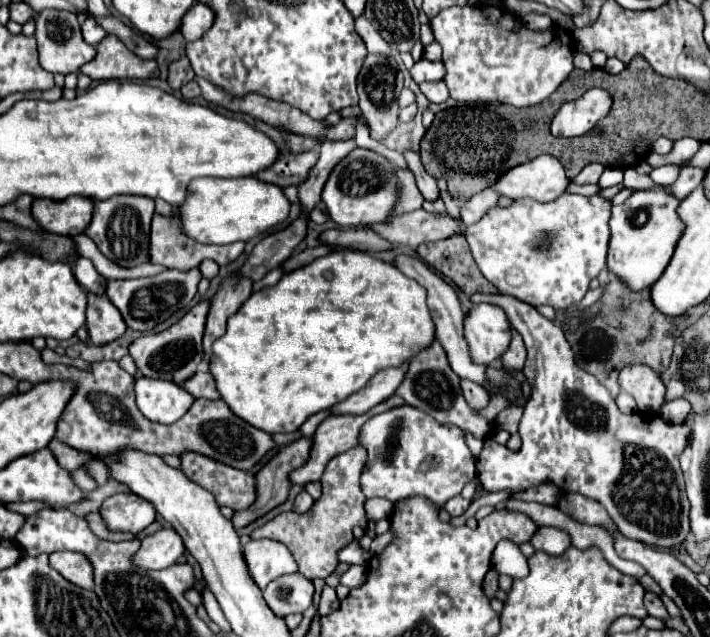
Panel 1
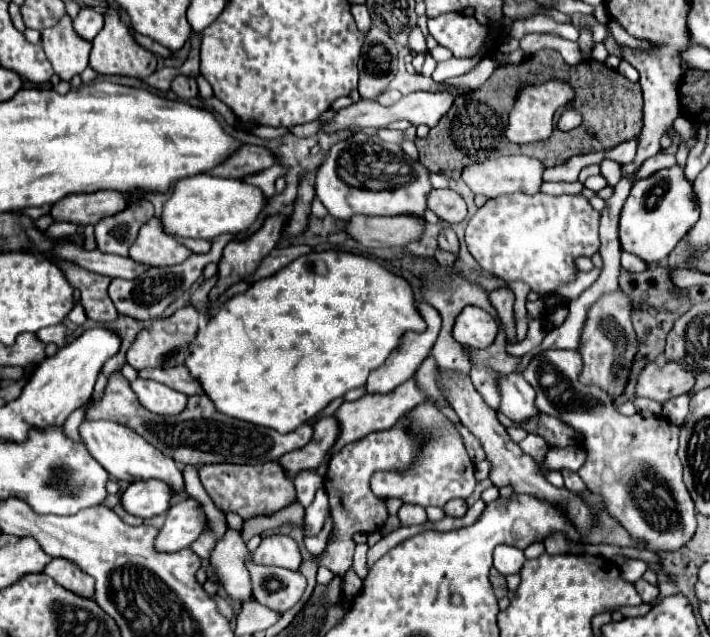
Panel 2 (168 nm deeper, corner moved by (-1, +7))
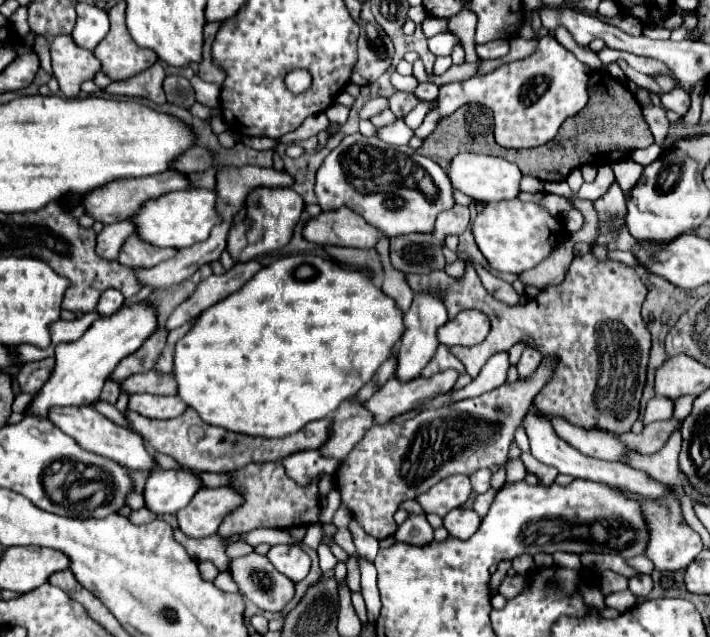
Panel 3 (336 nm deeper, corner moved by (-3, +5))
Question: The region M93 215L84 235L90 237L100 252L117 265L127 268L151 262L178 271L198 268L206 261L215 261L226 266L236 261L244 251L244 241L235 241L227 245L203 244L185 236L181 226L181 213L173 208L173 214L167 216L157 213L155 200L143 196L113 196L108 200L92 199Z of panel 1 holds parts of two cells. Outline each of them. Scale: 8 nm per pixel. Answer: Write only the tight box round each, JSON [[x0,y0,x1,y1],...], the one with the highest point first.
[[84,196,155,268],[149,208,244,271]]

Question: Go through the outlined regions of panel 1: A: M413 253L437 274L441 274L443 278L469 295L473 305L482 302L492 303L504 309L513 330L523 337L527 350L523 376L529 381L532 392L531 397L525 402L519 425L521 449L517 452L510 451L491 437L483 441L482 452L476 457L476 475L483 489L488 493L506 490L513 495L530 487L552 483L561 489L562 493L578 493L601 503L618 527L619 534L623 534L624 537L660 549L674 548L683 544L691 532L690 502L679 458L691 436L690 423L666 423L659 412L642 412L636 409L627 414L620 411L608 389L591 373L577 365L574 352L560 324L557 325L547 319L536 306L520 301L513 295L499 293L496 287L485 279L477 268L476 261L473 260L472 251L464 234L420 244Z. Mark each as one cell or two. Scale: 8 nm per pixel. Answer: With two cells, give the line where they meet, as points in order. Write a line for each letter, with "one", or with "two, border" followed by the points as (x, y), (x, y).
A: two, border (498, 292), (479, 291), (474, 292), (470, 296)

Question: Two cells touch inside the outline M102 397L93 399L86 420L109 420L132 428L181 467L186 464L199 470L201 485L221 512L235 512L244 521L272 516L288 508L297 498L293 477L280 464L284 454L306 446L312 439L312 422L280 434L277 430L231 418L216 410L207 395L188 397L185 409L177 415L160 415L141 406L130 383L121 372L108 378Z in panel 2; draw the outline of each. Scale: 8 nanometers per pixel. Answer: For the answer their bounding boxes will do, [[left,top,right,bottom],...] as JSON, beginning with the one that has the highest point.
[[86,372,312,468],[198,461,297,521]]

